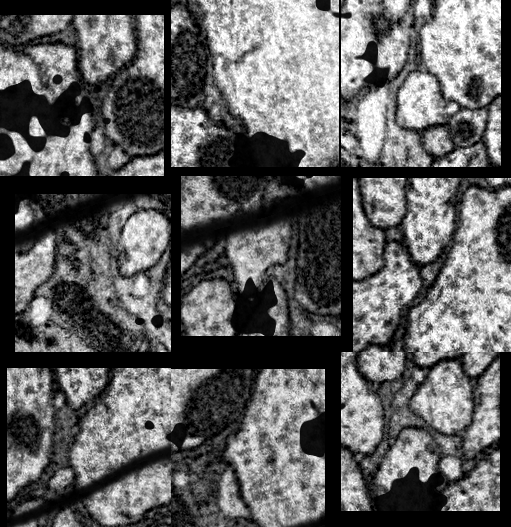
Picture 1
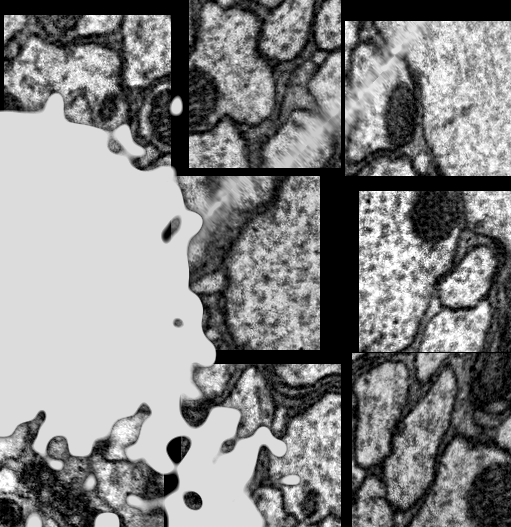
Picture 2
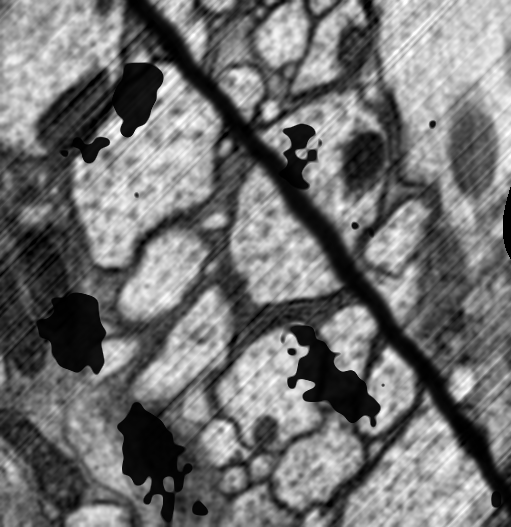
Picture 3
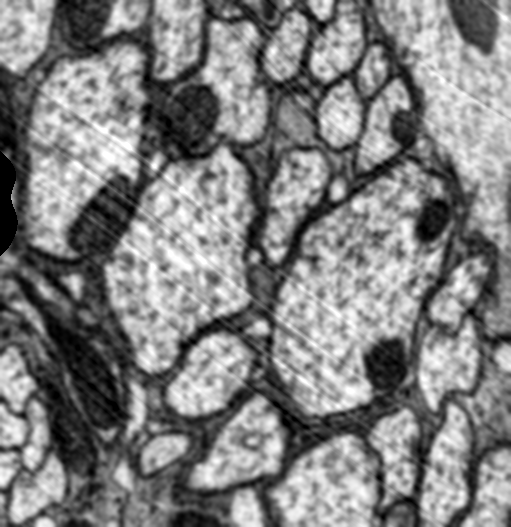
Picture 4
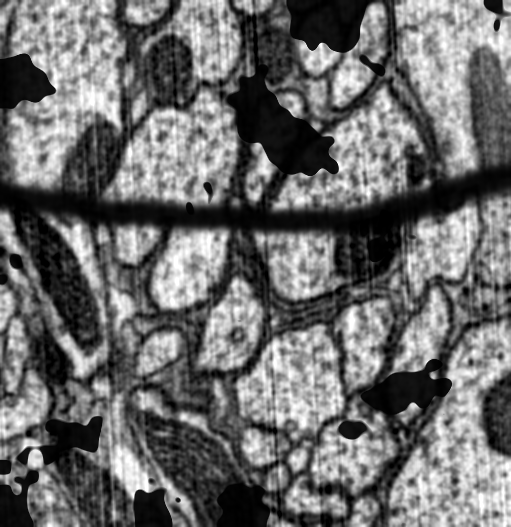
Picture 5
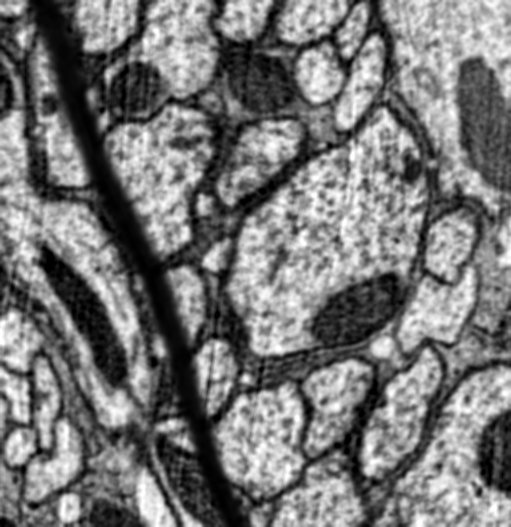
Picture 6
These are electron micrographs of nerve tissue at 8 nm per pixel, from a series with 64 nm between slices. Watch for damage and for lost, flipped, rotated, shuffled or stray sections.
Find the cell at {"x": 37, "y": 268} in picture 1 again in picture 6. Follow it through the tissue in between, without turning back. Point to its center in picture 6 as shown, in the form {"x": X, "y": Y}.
{"x": 48, "y": 474}

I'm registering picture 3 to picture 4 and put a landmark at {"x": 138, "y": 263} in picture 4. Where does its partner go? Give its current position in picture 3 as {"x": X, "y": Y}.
{"x": 110, "y": 156}

